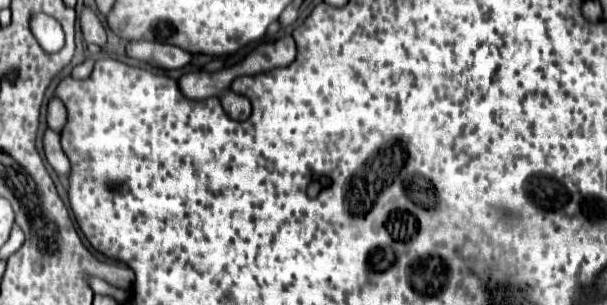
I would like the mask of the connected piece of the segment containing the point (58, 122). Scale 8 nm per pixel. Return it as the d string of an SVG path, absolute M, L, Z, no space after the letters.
M52 98L52 102L48 104L48 126L54 132L62 132L62 128L66 126L66 120L68 120L66 106L62 104L62 100Z

